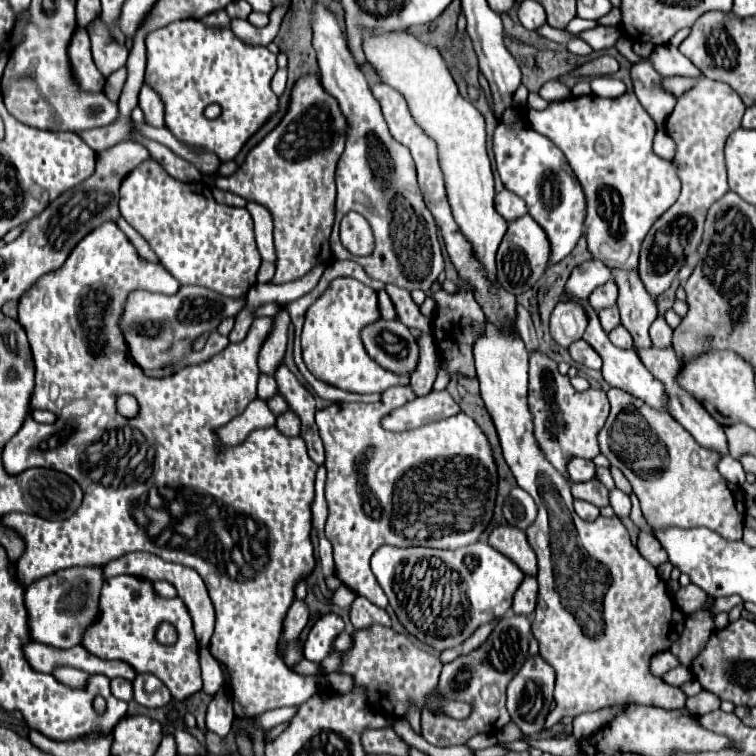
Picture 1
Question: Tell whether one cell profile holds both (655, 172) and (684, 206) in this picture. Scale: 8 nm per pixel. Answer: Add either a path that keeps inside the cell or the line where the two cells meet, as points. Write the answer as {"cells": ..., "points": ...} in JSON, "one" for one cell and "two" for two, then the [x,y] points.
{"cells":"two","points":[[638,271],[639,257],[644,238],[648,235],[654,222],[672,206],[681,194],[681,180],[673,161]]}

